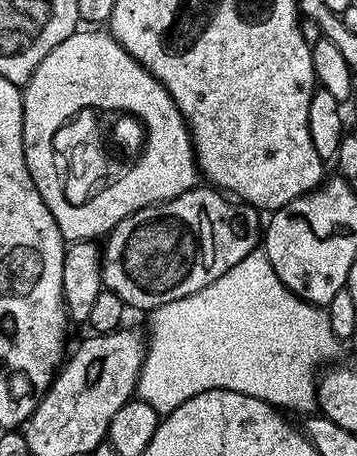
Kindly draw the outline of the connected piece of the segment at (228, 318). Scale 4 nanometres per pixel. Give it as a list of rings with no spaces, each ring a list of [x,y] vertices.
[[[260,247],[246,255],[246,259],[233,260],[230,271],[202,287],[202,291],[151,310],[150,317],[152,322],[146,332],[146,352],[135,396],[161,415],[172,413],[186,403],[186,399],[207,389],[238,391],[268,401],[289,414],[311,414],[317,408],[318,374],[331,362],[328,360],[335,355],[338,346],[327,312],[291,293],[282,279],[278,279],[274,267],[270,267],[270,259]]]

